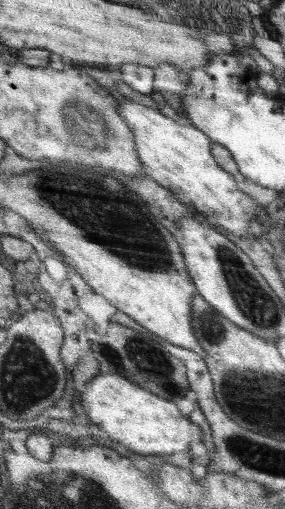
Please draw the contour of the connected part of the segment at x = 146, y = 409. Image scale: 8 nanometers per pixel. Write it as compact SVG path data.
M107 372L93 376L87 384L87 388L81 392L81 404L93 424L99 426L99 431L105 437L119 441L133 452L149 454L149 456L175 456L177 452L187 452L191 448L191 442L203 442L201 428L193 424L189 418L180 412L174 401L165 400L165 397L157 396L140 385L133 384L119 374Z

